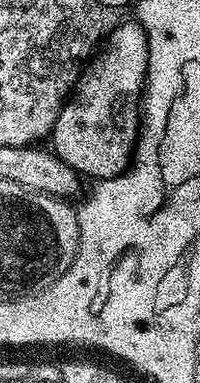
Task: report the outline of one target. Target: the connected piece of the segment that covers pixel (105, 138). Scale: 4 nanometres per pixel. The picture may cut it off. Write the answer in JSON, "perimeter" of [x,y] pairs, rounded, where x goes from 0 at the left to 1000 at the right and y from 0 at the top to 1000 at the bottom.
{"perimeter":[[[650,55],[555,81],[545,73],[520,120],[415,172],[370,235],[310,272],[260,345],[270,402],[395,460],[455,457],[470,473],[555,467],[650,433],[690,371],[700,261],[735,170],[740,97],[685,55]]]}

